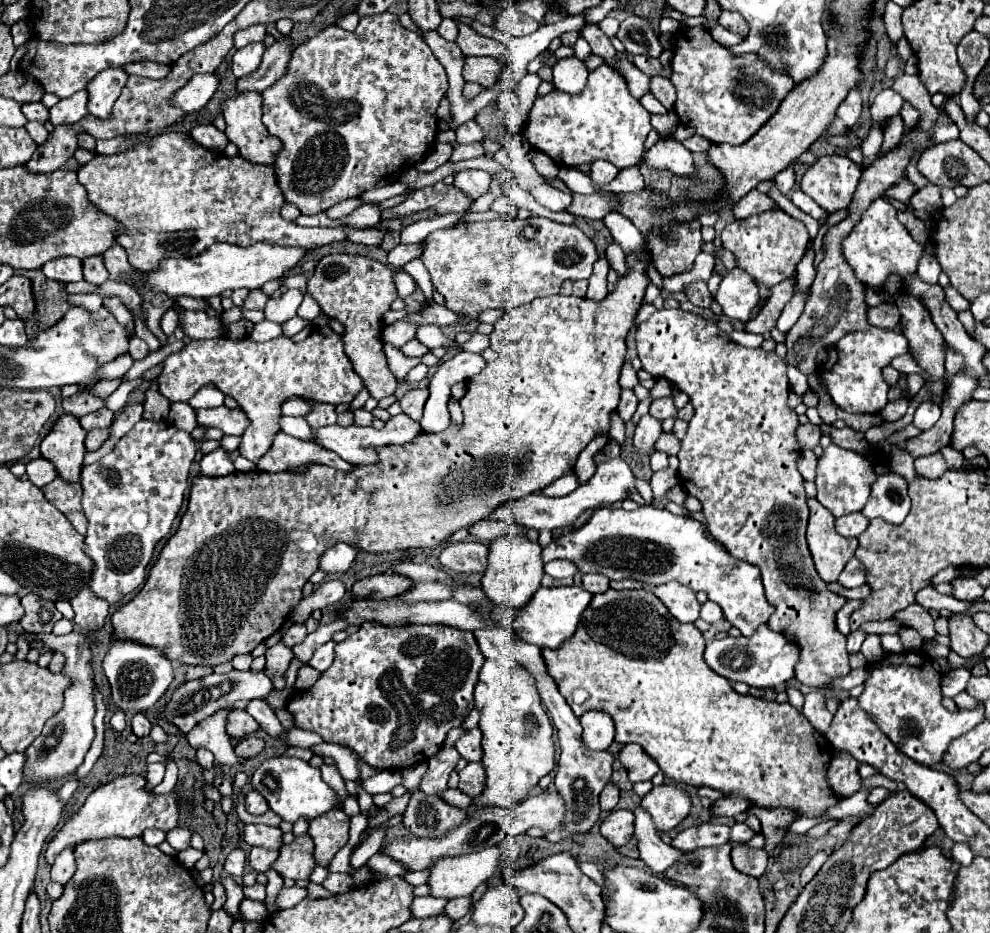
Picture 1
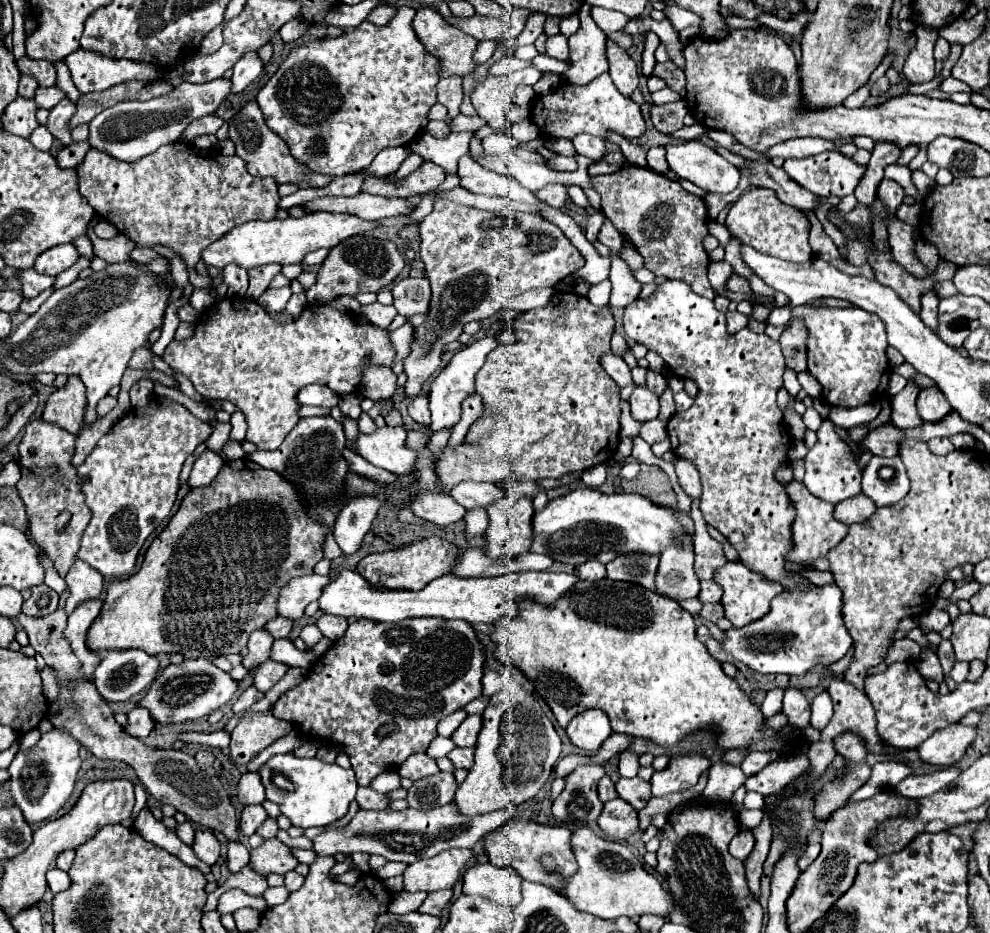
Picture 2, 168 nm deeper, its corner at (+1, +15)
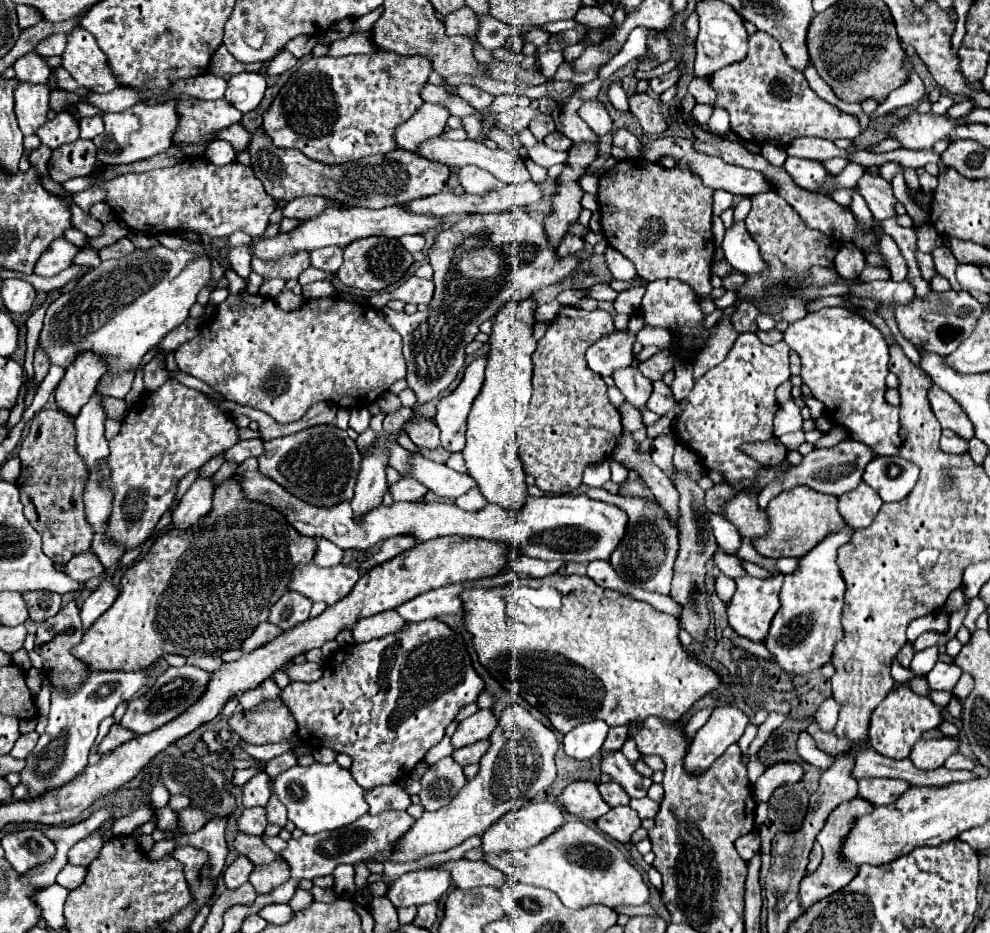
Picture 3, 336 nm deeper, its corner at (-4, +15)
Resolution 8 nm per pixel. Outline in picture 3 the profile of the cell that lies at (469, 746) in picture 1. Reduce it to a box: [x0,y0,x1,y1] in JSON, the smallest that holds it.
[451,709,497,747]

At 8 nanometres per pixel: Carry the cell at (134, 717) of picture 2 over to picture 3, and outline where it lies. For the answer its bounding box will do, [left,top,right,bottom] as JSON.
[99,723,137,753]

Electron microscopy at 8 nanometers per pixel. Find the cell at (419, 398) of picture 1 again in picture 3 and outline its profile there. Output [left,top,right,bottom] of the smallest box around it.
[407,419,439,449]

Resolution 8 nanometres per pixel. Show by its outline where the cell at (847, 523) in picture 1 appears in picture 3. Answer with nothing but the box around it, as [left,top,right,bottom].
[839,481,883,529]

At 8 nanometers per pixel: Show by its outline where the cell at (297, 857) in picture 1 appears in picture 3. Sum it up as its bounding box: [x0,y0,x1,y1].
[249,857,291,893]

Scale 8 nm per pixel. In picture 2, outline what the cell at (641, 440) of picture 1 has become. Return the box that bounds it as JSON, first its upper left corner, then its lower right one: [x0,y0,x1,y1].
[628,387,660,421]

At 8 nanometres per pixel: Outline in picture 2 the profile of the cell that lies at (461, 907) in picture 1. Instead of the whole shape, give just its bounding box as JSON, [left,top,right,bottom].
[418,889,452,915]

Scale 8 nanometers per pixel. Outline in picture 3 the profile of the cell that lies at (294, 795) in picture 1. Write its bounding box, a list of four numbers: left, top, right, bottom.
[273,763,369,835]

